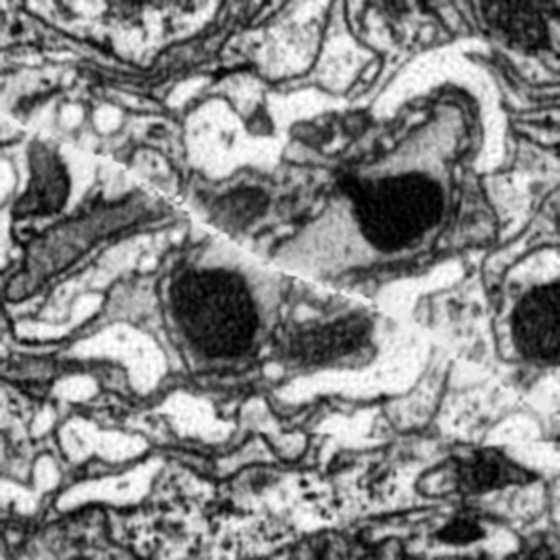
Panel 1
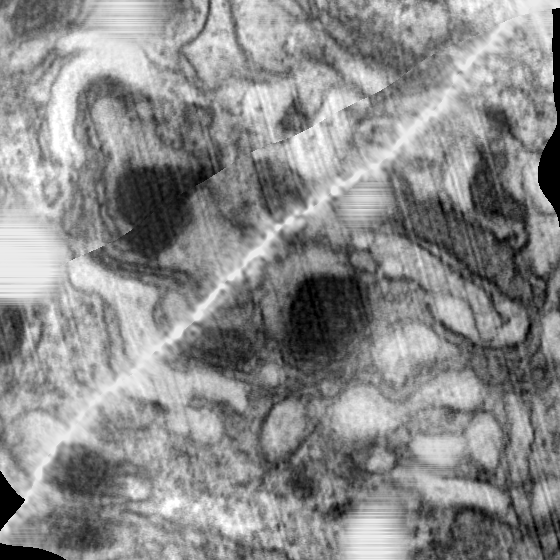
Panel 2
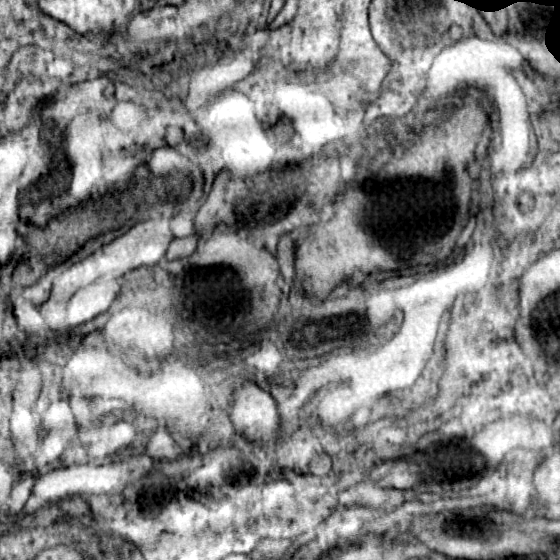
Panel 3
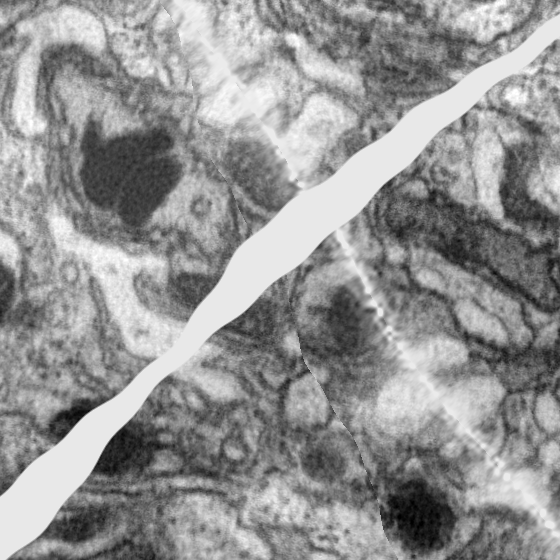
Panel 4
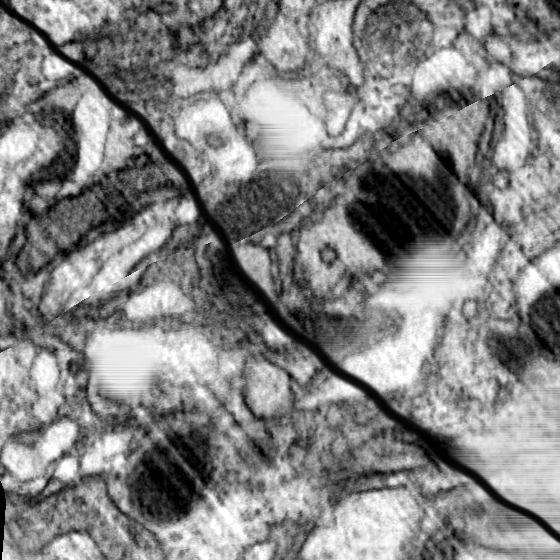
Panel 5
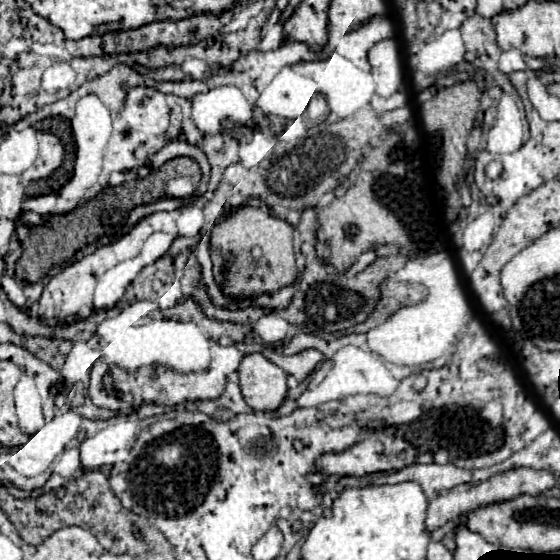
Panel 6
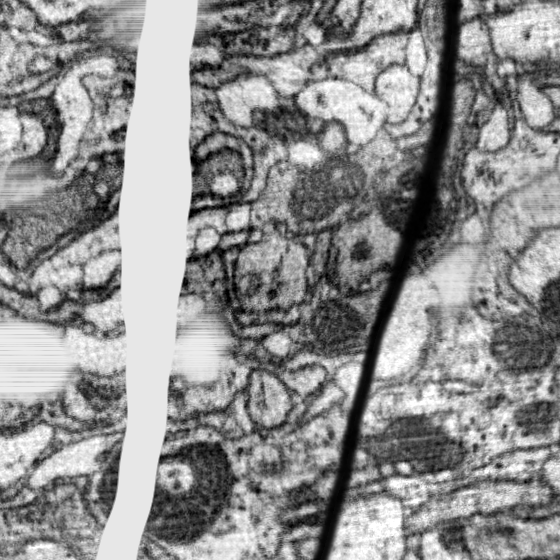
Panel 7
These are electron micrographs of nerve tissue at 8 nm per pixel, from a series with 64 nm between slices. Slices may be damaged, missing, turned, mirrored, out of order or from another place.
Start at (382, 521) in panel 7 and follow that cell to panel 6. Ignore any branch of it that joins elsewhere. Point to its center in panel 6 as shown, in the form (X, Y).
(370, 530)

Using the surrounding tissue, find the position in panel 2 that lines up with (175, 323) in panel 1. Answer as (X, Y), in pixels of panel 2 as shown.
(364, 330)

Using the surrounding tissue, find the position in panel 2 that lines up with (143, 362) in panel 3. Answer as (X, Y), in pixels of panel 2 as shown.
(399, 373)

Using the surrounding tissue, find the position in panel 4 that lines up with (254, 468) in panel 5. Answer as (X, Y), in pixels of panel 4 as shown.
(326, 477)

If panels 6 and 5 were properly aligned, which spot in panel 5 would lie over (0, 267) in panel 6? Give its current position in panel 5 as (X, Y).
(4, 252)

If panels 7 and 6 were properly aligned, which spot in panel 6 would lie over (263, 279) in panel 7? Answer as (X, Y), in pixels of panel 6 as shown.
(244, 254)

